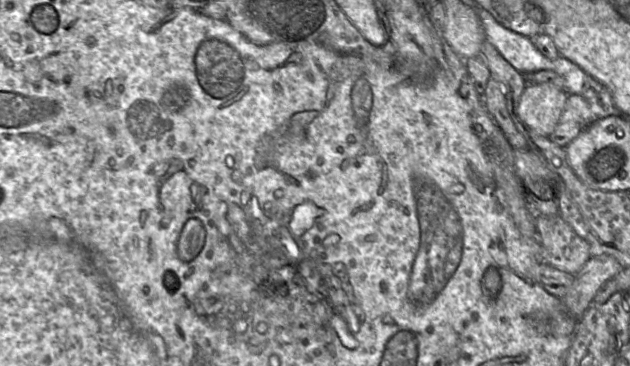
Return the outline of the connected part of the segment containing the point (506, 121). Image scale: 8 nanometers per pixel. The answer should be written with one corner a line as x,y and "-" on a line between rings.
492,76
487,82
483,98
488,112
499,125
511,146
518,150
529,149
525,136
519,132
508,112
503,87

